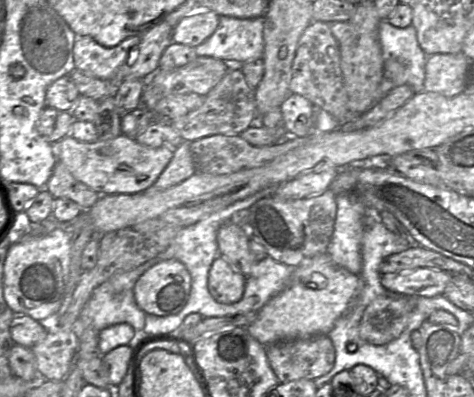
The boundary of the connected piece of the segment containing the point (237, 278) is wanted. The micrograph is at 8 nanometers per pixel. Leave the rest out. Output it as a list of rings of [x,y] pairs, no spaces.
[[[222,257],[216,258],[208,274],[208,290],[219,303],[238,302],[244,293],[246,278]]]

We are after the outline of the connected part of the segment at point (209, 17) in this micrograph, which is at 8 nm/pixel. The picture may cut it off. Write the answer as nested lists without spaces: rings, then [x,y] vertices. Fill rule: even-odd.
[[[200,10],[192,15],[183,17],[174,26],[172,42],[196,47],[216,30],[219,15],[211,10]]]

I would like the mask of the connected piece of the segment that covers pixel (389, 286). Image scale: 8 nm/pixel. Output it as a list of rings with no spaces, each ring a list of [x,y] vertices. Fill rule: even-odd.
[[[415,268],[380,277],[381,284],[390,292],[405,296],[435,297],[443,295],[453,279],[449,273],[431,268]]]

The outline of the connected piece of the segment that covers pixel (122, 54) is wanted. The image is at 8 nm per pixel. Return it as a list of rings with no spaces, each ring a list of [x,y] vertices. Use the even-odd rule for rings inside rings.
[[[134,35],[114,47],[104,47],[90,36],[77,36],[73,46],[75,68],[101,80],[111,80],[139,42],[140,36]]]

